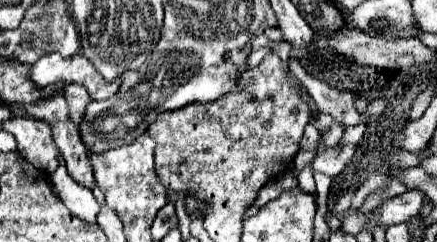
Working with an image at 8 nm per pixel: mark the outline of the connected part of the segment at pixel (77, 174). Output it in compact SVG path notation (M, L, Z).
M53 93L45 99L39 99L33 105L29 105L25 113L27 113L27 117L45 121L51 127L53 141L57 143L57 149L61 151L61 155L65 159L69 175L79 185L91 187L95 183L95 179L93 179L91 163L87 159L87 149L83 147L83 143L79 139L77 125L73 125L73 121L69 119L69 111L67 111L67 103L65 103L63 95L59 97L59 93Z

